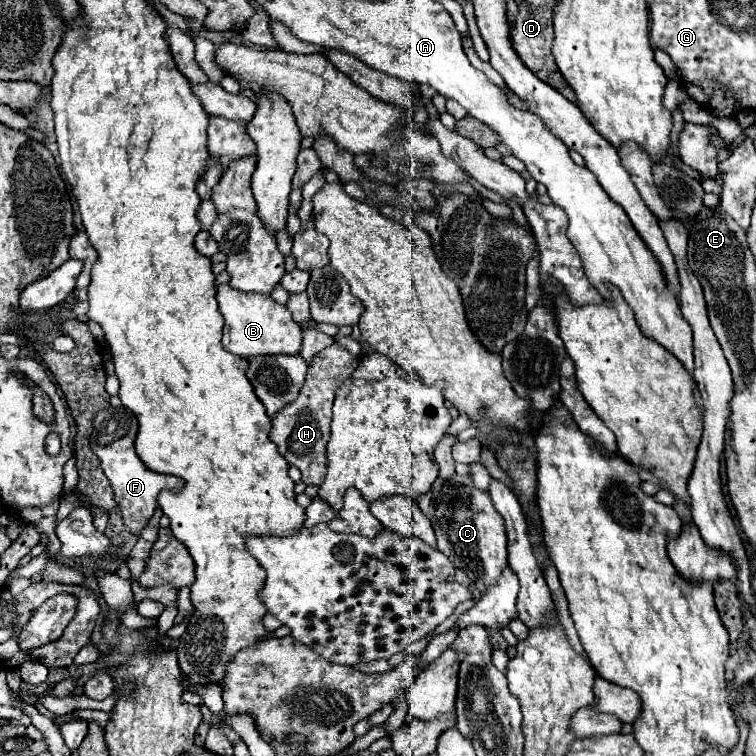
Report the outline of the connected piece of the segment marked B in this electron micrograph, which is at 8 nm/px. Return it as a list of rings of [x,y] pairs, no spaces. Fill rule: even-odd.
[[[229,283],[217,285],[217,301],[219,301],[219,311],[225,319],[223,347],[229,353],[235,353],[243,359],[251,359],[255,355],[275,355],[275,353],[299,355],[301,327],[293,321],[285,305],[279,305],[277,301],[261,293],[237,291]]]

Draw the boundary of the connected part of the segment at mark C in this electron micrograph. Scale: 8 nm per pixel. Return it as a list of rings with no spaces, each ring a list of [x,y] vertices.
[[[469,475],[439,477],[433,487],[417,499],[419,509],[431,521],[439,551],[445,553],[455,567],[461,567],[471,579],[483,579],[483,585],[493,585],[501,571],[507,567],[507,541],[505,541],[505,521],[493,507],[487,491],[475,487]]]

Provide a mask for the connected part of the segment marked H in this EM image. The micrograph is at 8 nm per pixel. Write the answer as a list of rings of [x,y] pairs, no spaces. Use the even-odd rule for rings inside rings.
[[[333,343],[325,347],[319,355],[309,363],[309,371],[305,375],[305,383],[299,391],[299,397],[289,403],[285,409],[275,413],[273,427],[269,431],[269,439],[277,445],[279,453],[287,459],[289,465],[295,465],[303,473],[305,485],[321,485],[327,473],[327,441],[331,433],[331,407],[337,387],[357,369],[359,359],[351,355],[345,347]]]

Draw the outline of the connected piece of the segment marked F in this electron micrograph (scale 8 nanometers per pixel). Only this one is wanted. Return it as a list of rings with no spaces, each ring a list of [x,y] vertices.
[[[107,407],[99,411],[93,419],[93,435],[91,435],[91,449],[99,457],[101,467],[113,487],[115,501],[119,505],[119,511],[123,515],[125,527],[137,535],[153,517],[153,511],[157,509],[157,495],[161,489],[169,491],[181,491],[183,481],[173,475],[161,475],[155,471],[149,471],[143,461],[135,453],[135,437],[137,437],[137,419],[129,409],[125,407]]]

